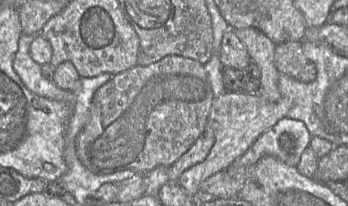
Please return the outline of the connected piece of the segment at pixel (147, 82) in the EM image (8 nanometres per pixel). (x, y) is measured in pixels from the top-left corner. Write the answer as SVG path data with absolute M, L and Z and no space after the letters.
M169 55L160 61L148 65L136 65L133 68L112 76L112 78L102 85L93 95L90 109L90 118L86 126L77 135L75 140L76 153L81 163L92 173L97 175L108 175L124 170L133 170L136 173L146 173L158 166L170 167L184 153L186 153L194 142L203 133L208 119L209 112L214 100L214 94L208 79L205 67L200 62L191 58L185 58L179 55Z

